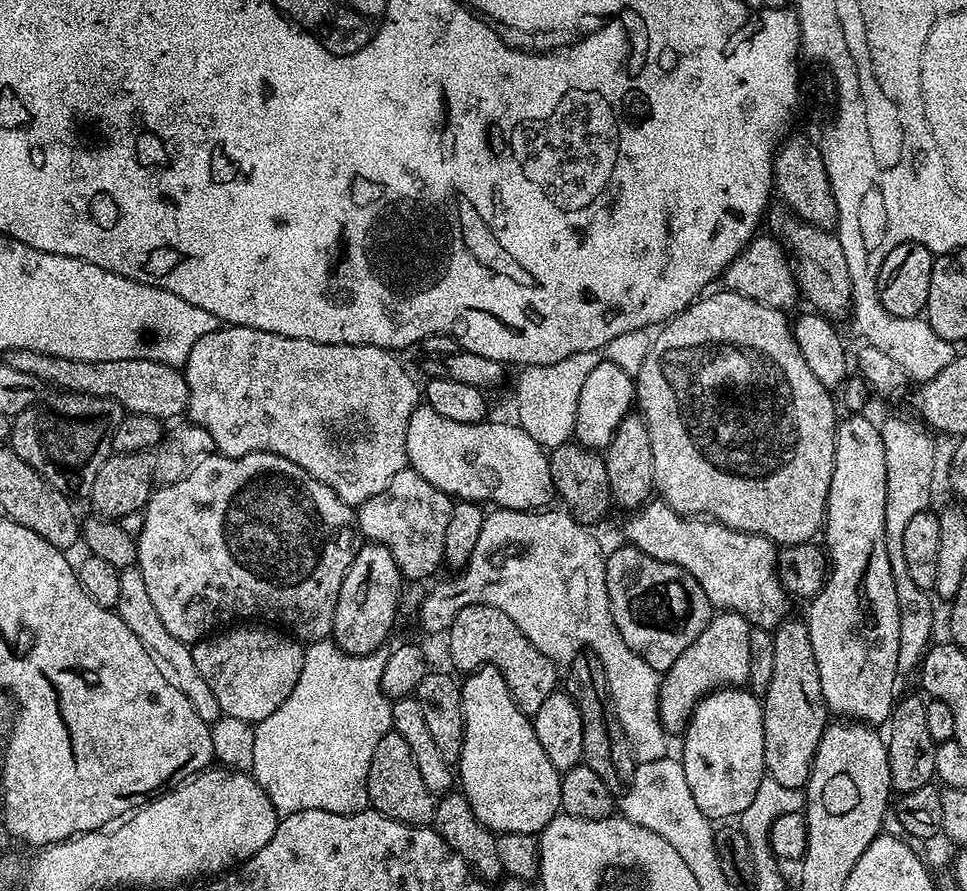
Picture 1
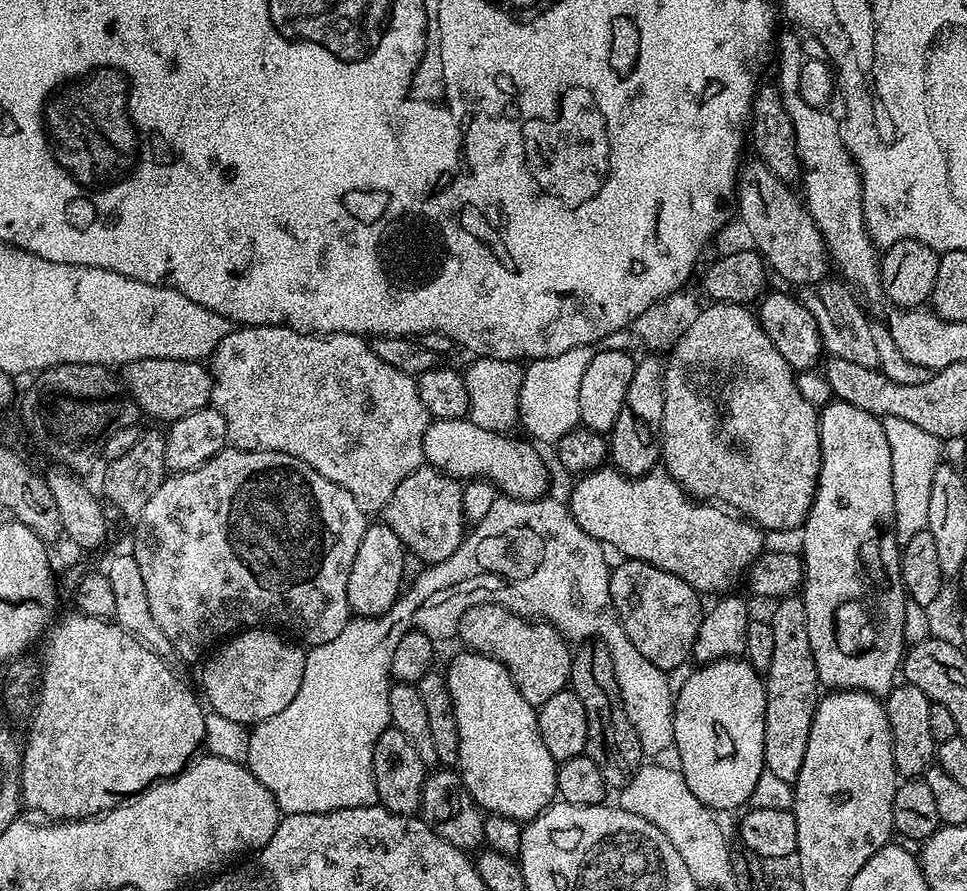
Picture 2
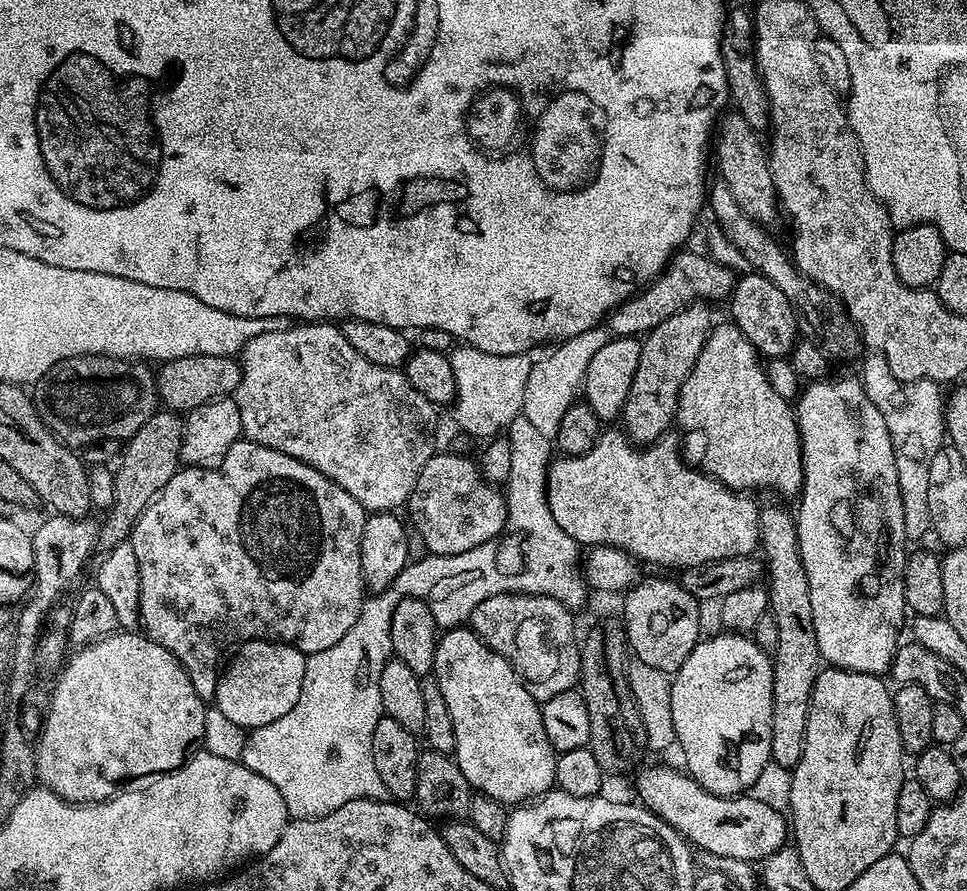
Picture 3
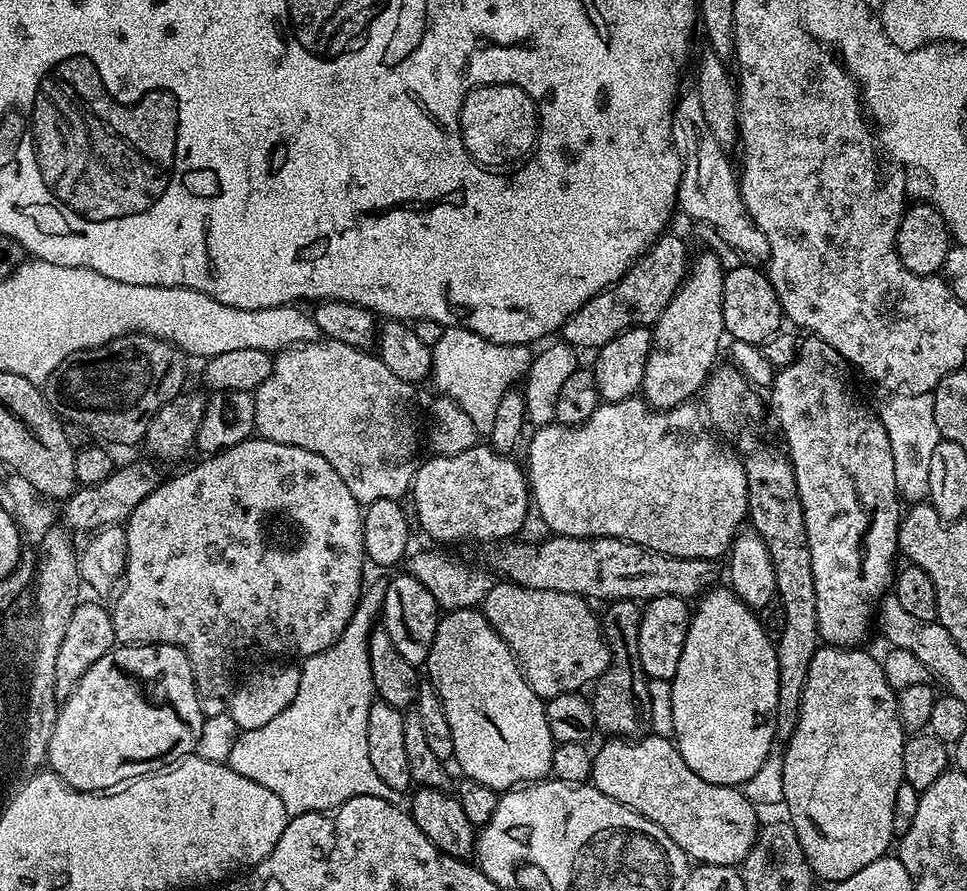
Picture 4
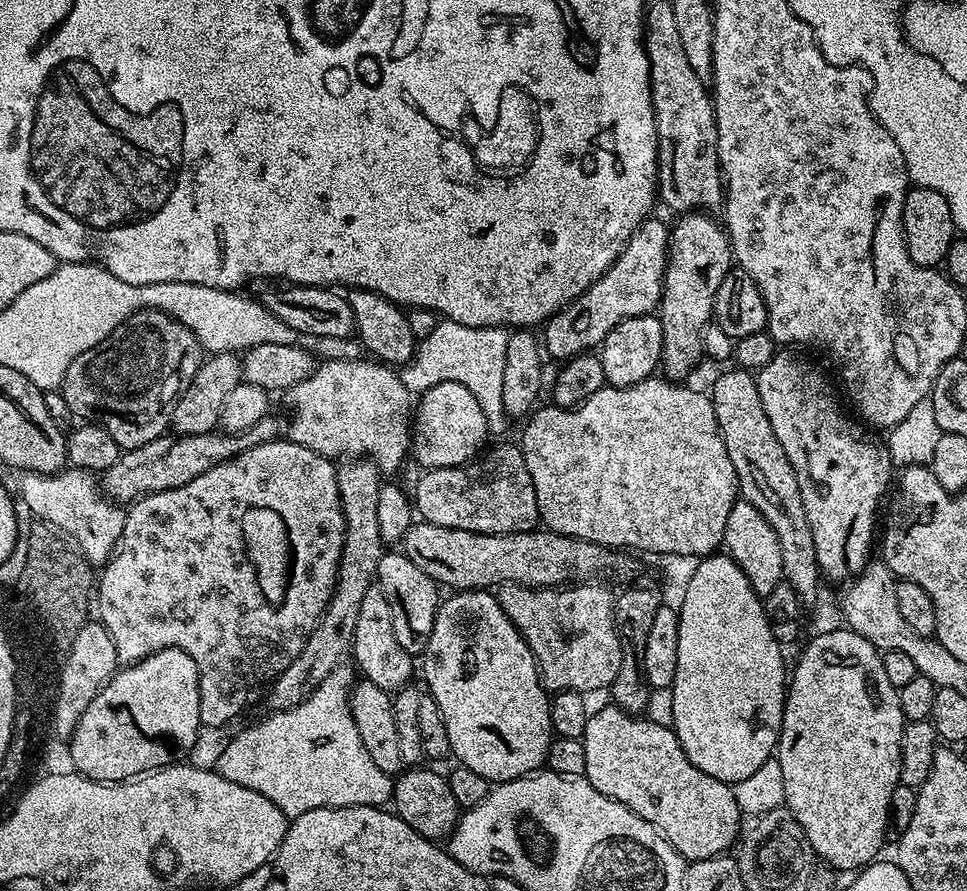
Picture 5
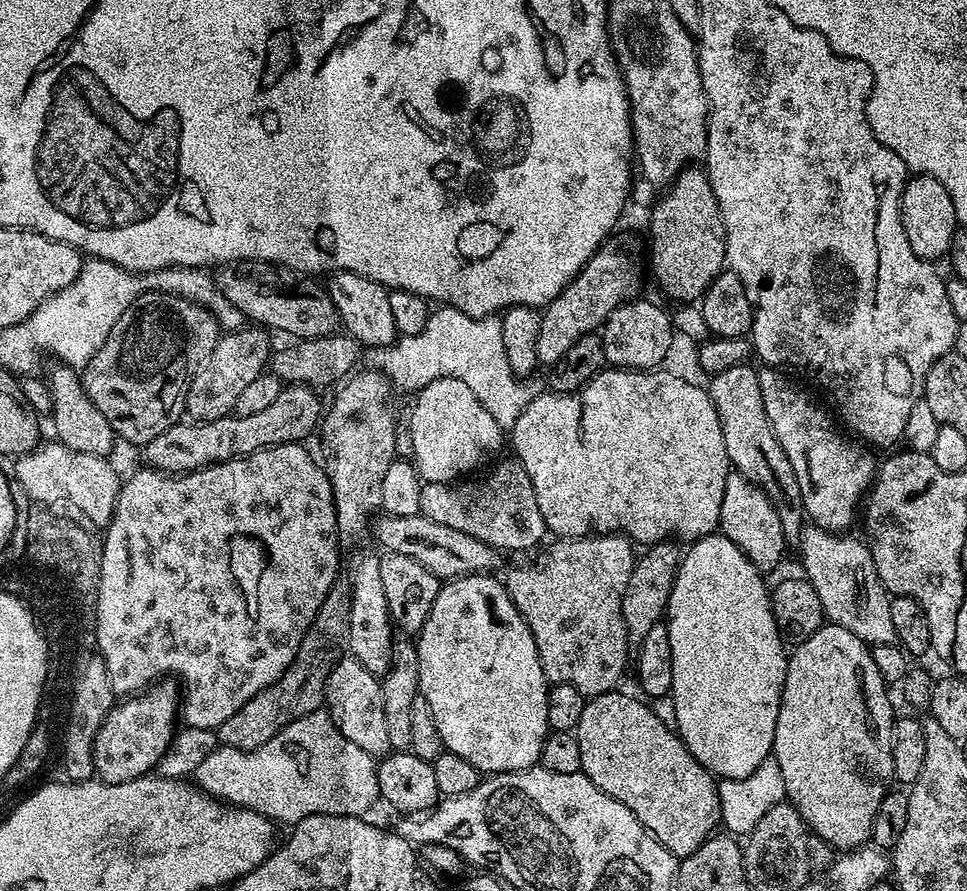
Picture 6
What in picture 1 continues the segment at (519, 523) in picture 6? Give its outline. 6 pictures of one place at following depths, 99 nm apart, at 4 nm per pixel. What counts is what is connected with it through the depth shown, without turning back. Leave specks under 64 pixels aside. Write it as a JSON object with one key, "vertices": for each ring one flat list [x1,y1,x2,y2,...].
{"vertices":[[406,467,390,478,390,486,374,498,366,498,355,509,356,527,365,541,381,544,394,554,401,577,408,580,424,580,435,574,444,564,446,525,450,522,453,497,430,486,422,474]]}

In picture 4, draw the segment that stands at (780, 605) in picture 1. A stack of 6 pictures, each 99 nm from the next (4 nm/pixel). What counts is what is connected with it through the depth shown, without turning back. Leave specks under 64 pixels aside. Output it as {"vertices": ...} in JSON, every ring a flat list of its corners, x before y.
{"vertices":[[633,398,630,400,623,400,622,402,602,402,594,410,594,414,590,417,585,424,580,424,577,428,568,428,564,424,550,423,535,429,536,432,532,436,532,441,528,444,528,464,526,463,526,477,529,481,530,487,530,500,534,505,535,515,539,516,540,521,544,523,545,529,549,533,558,536,609,536,610,538,618,538,626,542,634,542,638,546,648,548,652,552,661,552,667,556,674,558,698,558,699,560,720,560,731,549,733,540,736,539,738,533,745,527,746,517,748,514,748,483,746,482,746,470,744,469,743,459,738,455,731,456,718,441,714,435,713,429,706,423,705,417,702,415,699,407,695,408,695,403,685,402,674,406,673,408,665,408,663,410,653,410,648,407,648,404,642,398]]}

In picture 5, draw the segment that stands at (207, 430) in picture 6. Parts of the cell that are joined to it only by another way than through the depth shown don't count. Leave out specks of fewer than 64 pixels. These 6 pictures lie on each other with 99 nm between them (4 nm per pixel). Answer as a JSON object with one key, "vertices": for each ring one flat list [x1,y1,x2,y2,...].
{"vertices":[[276,414,262,418,262,422,239,434,223,430,189,436,165,434,154,438,154,442,146,442,146,446,121,451,118,462,114,462,114,466,110,466,110,470,102,474,102,492,107,499,121,506,128,506,141,496,186,486,186,482,194,482,198,474,206,474,206,470,232,460,254,446,281,439,281,436,282,420,280,424]]}

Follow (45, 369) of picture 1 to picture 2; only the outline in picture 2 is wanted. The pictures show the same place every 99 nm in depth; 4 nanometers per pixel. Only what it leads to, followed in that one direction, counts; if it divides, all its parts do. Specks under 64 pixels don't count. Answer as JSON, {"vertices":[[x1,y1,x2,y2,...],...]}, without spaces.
{"vertices":[[142,358,123,365,122,383,145,417,171,422,194,410,209,407,212,399,212,373,199,360]]}

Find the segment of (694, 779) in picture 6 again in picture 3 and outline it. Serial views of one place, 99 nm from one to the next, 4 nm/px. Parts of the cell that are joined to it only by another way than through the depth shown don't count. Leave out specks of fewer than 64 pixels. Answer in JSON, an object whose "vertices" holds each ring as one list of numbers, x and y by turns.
{"vertices":[[644,768,635,773,636,792,639,803,654,816,659,816,671,828,683,836,693,849,701,848,712,856,721,856,724,862,741,862,740,860,757,860,763,862,770,854,785,847,790,836,790,824,785,813,774,806,766,806,766,802,758,802,751,794,743,796,715,796,706,791,696,780,683,771,675,772,672,768]]}

